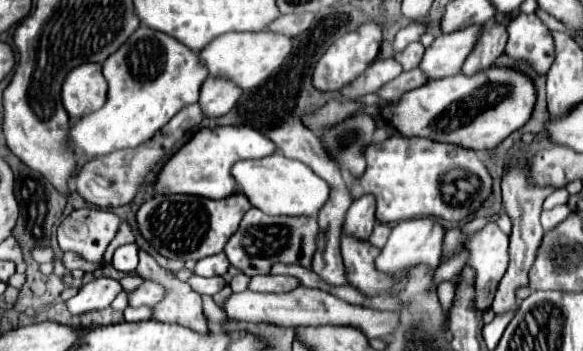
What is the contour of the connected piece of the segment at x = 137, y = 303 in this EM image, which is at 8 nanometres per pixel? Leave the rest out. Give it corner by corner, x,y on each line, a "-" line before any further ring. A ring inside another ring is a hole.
143,281
135,291
127,293
129,307
155,307
157,301
161,301
165,295
165,289
155,281

